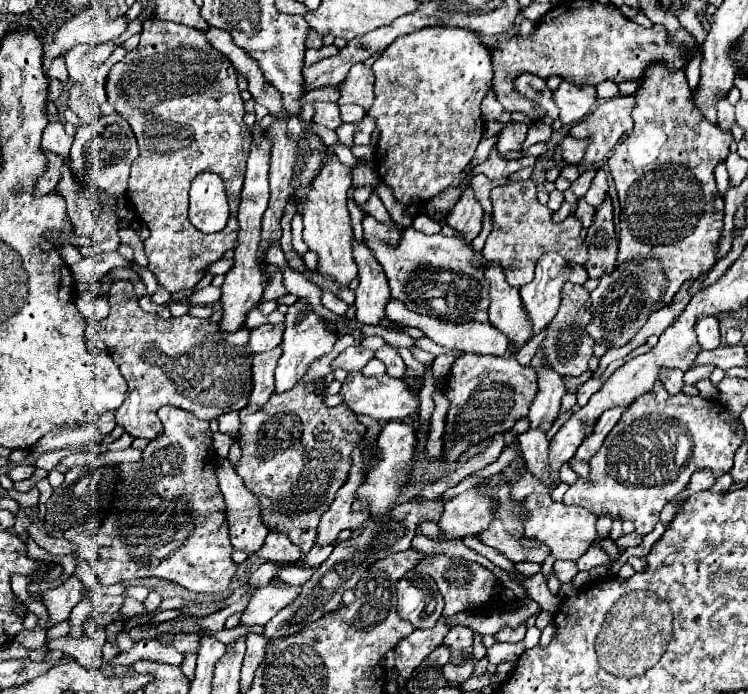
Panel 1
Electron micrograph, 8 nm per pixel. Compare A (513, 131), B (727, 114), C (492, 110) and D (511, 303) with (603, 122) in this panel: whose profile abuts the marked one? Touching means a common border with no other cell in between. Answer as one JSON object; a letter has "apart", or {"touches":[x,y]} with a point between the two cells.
{"A":"apart","B":"apart","C":"apart","D":"apart"}

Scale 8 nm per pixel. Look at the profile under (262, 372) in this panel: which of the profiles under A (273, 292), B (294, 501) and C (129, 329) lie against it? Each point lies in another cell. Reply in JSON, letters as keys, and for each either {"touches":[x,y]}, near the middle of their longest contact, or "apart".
{"A":"apart","B":{"touches":[263,404]},"C":{"touches":[252,378]}}

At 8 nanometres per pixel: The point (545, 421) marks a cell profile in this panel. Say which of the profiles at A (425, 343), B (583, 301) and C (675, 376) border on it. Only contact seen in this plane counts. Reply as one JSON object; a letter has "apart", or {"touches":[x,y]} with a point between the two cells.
{"A":"apart","B":{"touches":[546,364]},"C":"apart"}

